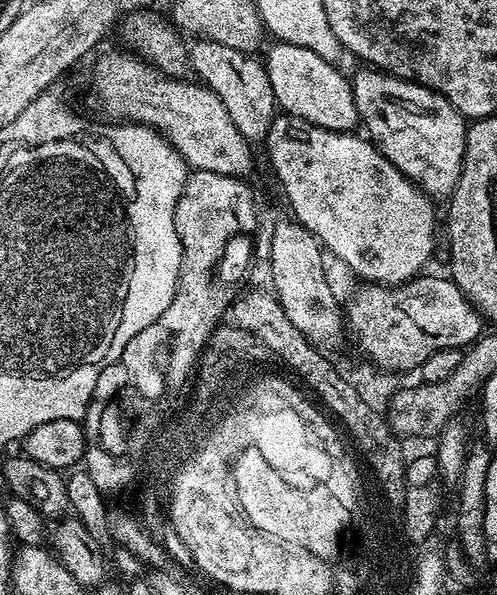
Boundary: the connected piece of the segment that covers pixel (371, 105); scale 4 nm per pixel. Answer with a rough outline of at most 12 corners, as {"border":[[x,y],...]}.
{"border":[[372,66],[360,123],[422,192],[459,182],[467,124],[447,98]]}

